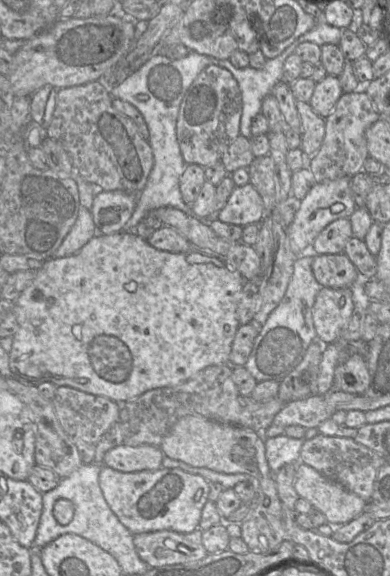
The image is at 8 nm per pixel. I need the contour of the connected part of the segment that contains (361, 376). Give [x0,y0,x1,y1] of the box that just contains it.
[334,354,370,394]

